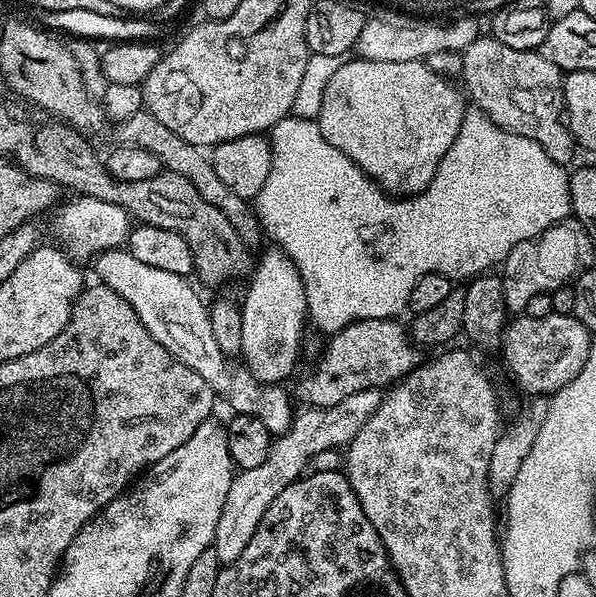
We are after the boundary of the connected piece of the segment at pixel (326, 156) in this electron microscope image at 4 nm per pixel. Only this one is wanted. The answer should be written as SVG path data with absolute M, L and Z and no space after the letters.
M475 106L469 107L465 111L462 126L458 130L458 138L454 138L454 146L450 146L450 150L446 150L446 158L442 158L430 186L425 192L419 192L417 196L397 198L388 195L354 161L346 158L346 154L342 150L338 150L338 146L330 146L330 142L326 142L326 138L322 138L322 130L315 119L289 114L270 129L270 143L272 145L270 174L266 174L266 184L262 186L262 190L255 198L254 215L260 221L263 235L267 239L269 236L276 243L273 245L279 251L285 252L294 262L306 294L311 323L316 323L324 331L324 334L337 332L359 320L390 320L399 317L401 315L399 312L408 308L410 290L414 290L418 278L422 278L426 274L442 274L453 282L471 281L477 274L495 269L492 268L495 264L496 267L503 265L504 259L508 257L510 250L514 250L514 246L518 246L518 242L535 240L550 226L561 224L562 221L569 219L572 211L570 186L568 185L569 173L566 171L565 165L554 162L554 158L548 157L546 150L542 150L542 146L538 146L538 142L513 132L507 132L505 128L499 128L485 112L481 112Z

